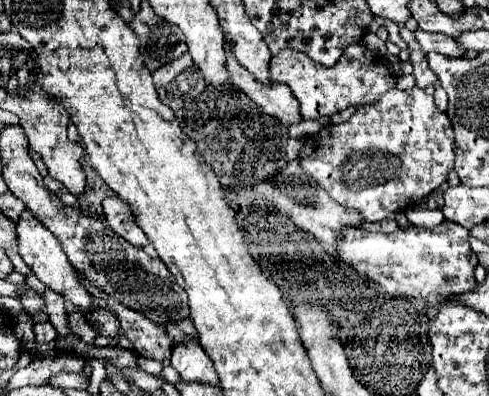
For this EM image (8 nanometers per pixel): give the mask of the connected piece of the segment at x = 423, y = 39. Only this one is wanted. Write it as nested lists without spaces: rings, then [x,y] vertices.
[[[418,28],[414,32],[414,36],[424,54],[428,54],[428,52],[440,52],[446,56],[462,56],[464,54],[464,50],[458,48],[458,44],[444,34],[430,34],[430,32],[424,32]]]

